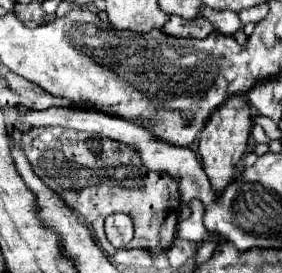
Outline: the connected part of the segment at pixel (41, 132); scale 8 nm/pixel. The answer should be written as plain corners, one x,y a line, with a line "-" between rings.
36,127
28,129
22,139
22,149
34,169
34,173
56,193
64,199
64,203
78,213
84,223
92,229
94,237
106,237
104,235
104,219
112,215
114,211
126,213
134,221
134,239
124,249
144,249
152,257
168,251
176,239
176,225
180,217
180,187
176,185
174,177
168,177
168,173
156,173
148,169
142,161
136,149
130,145
124,145
120,141
104,139
100,135
86,135
86,133
74,133
60,127

